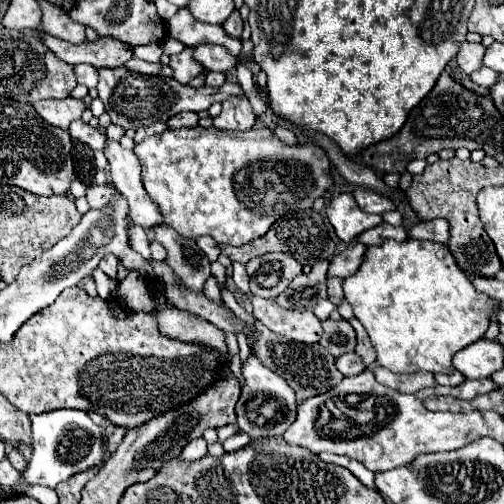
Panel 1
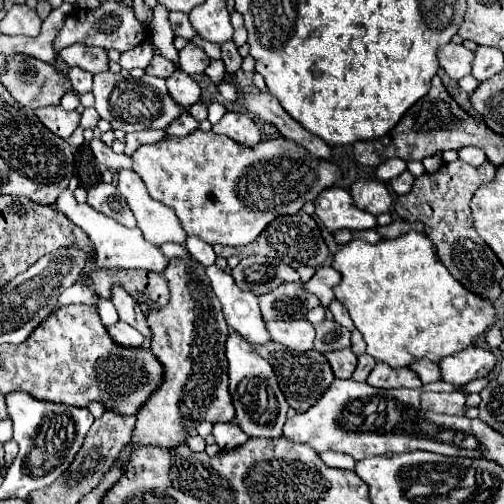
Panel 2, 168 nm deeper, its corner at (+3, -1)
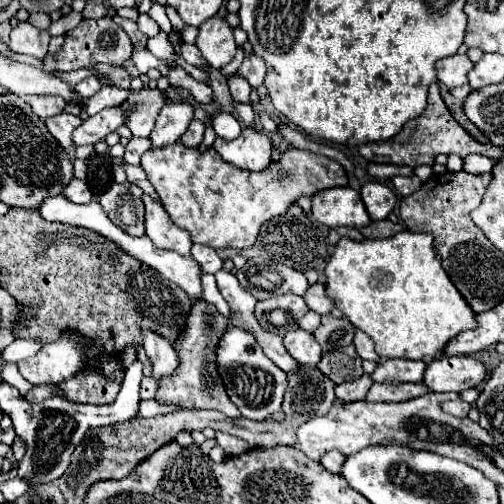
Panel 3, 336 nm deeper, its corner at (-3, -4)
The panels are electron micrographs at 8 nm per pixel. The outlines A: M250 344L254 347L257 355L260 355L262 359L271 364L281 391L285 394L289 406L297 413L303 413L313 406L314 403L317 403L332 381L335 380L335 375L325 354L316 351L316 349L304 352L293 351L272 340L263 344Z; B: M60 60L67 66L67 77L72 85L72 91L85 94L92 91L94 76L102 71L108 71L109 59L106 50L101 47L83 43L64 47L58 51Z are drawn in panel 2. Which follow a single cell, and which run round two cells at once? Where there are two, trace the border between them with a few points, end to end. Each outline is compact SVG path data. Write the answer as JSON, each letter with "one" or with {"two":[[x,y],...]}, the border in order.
{"A":"one","B":{"two":[[68,68],[70,66],[79,66],[93,76]]}}

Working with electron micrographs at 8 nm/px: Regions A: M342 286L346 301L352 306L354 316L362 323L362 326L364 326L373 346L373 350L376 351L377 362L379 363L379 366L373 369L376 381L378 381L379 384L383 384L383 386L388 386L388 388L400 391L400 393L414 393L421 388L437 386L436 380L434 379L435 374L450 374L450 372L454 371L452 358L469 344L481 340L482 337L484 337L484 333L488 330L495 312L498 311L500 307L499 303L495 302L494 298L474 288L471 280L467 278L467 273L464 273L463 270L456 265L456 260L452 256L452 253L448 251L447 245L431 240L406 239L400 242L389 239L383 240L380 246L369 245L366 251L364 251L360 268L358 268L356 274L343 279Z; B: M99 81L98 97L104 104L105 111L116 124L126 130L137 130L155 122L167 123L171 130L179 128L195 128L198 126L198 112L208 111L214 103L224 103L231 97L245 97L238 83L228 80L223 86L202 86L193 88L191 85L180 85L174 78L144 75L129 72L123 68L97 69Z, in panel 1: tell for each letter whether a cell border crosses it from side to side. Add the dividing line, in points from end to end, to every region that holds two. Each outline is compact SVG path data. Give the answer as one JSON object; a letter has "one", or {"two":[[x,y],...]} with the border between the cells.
{"A":{"two":[[379,365],[400,373],[426,370],[434,374]]},"B":{"two":[[196,113],[189,110],[178,112],[167,122]]}}

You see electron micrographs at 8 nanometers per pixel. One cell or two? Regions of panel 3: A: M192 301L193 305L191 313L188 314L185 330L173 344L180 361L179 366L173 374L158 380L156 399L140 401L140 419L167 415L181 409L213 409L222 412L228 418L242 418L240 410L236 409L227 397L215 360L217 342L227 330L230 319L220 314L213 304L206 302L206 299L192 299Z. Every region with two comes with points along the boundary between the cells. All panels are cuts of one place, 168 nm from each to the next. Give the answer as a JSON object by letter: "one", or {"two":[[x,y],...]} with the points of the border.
{"A":{"two":[[155,400],[177,403],[182,408]]}}

